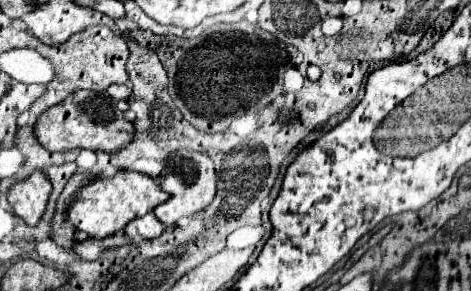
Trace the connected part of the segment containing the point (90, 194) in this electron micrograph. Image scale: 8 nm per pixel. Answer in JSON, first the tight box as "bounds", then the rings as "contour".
{"bounds":[67,170,167,238],"contour":[[[121,170],[115,176],[97,176],[89,180],[69,204],[67,220],[75,226],[75,230],[81,230],[93,238],[105,238],[125,228],[125,224],[135,216],[143,216],[151,212],[163,200],[167,200],[167,194],[159,188],[157,180],[153,180],[147,174]]]}

